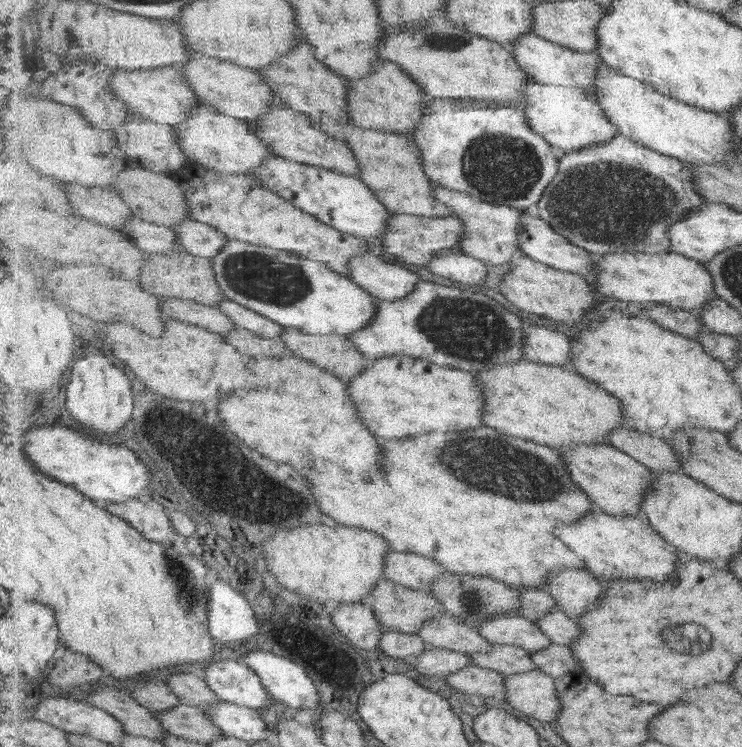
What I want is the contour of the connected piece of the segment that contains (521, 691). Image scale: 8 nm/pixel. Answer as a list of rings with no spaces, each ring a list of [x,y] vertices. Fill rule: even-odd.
[[[541,669],[507,675],[507,702],[514,712],[522,712],[548,726],[562,713],[562,700],[555,680]]]

